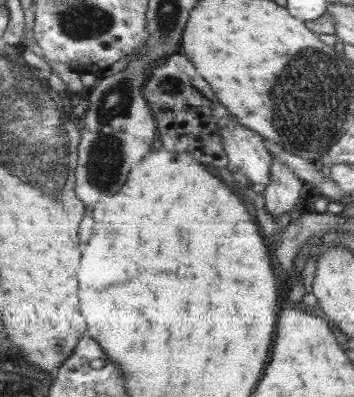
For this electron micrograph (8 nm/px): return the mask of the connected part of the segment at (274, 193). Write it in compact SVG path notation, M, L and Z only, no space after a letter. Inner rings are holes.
M272 157L271 182L262 192L265 211L269 216L275 217L295 210L302 183L300 177L296 177L293 171L289 171L283 161Z

